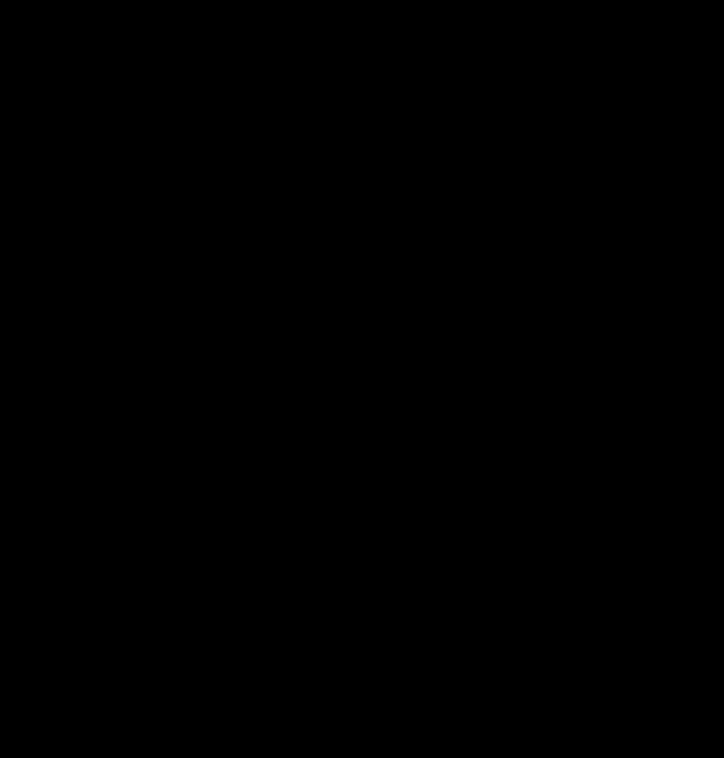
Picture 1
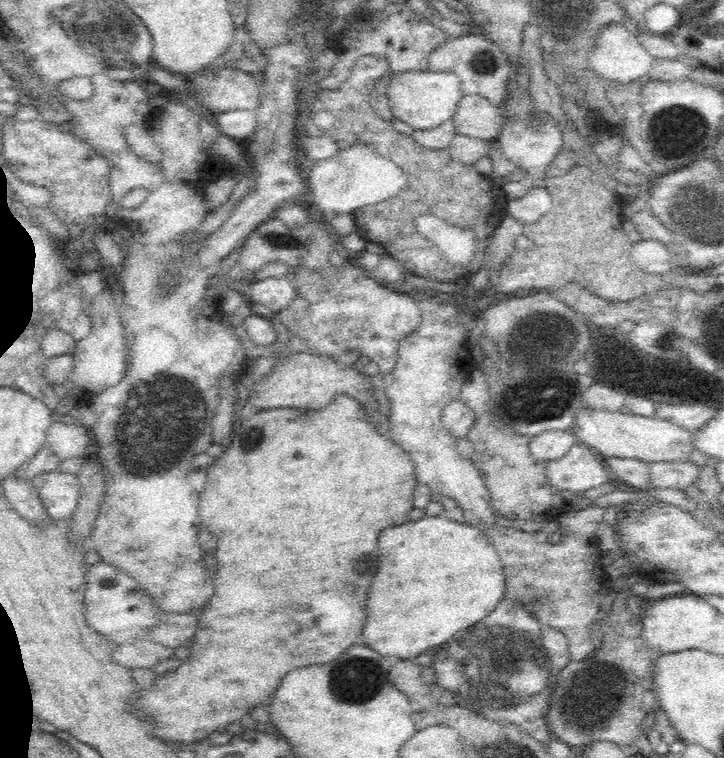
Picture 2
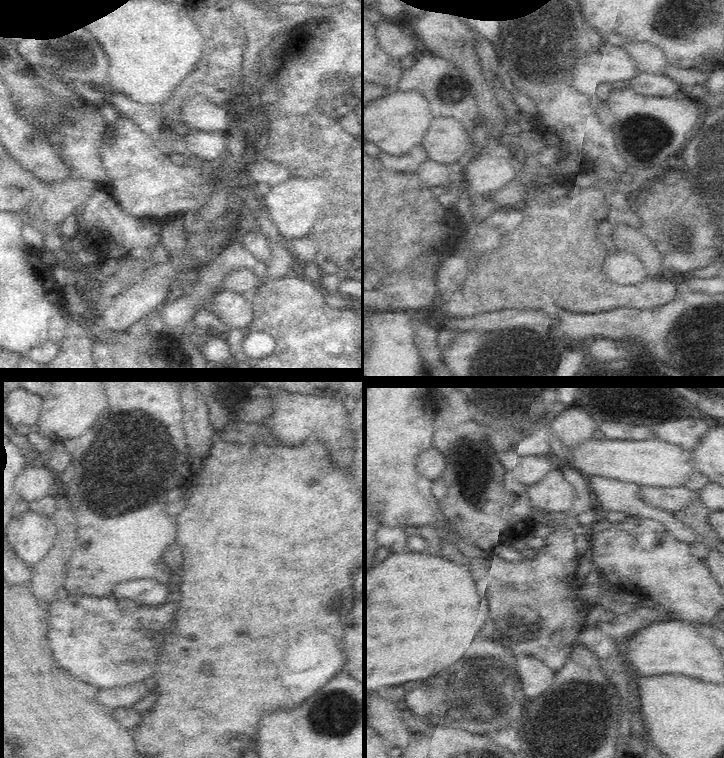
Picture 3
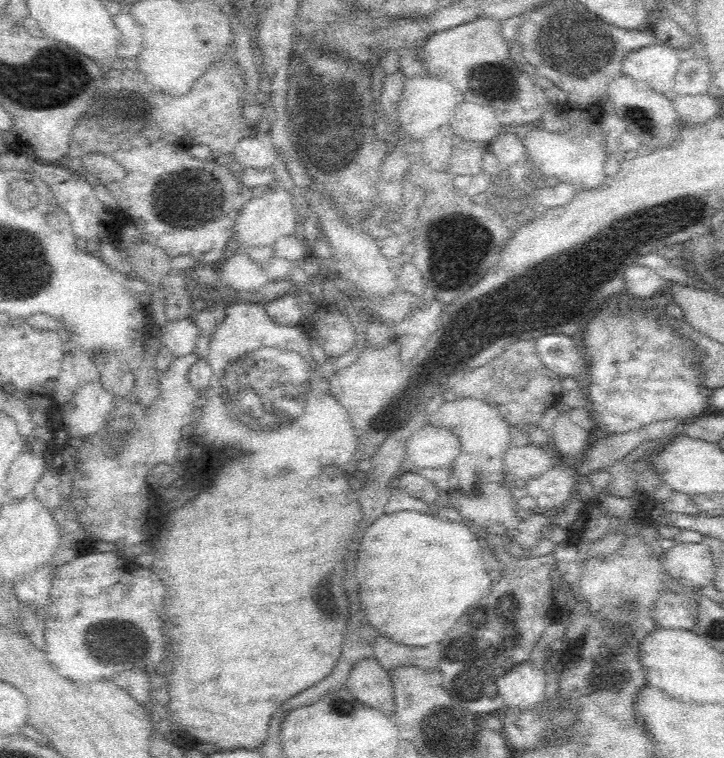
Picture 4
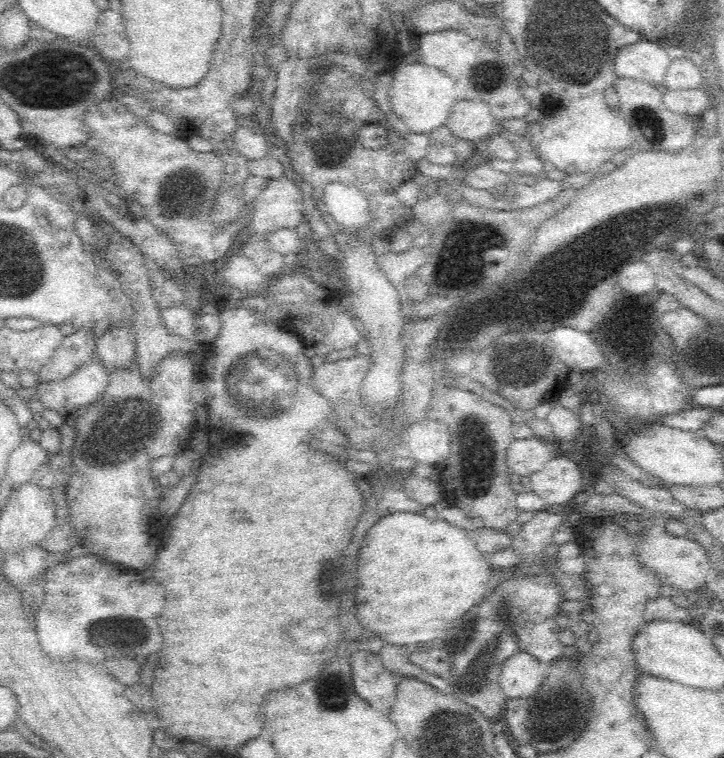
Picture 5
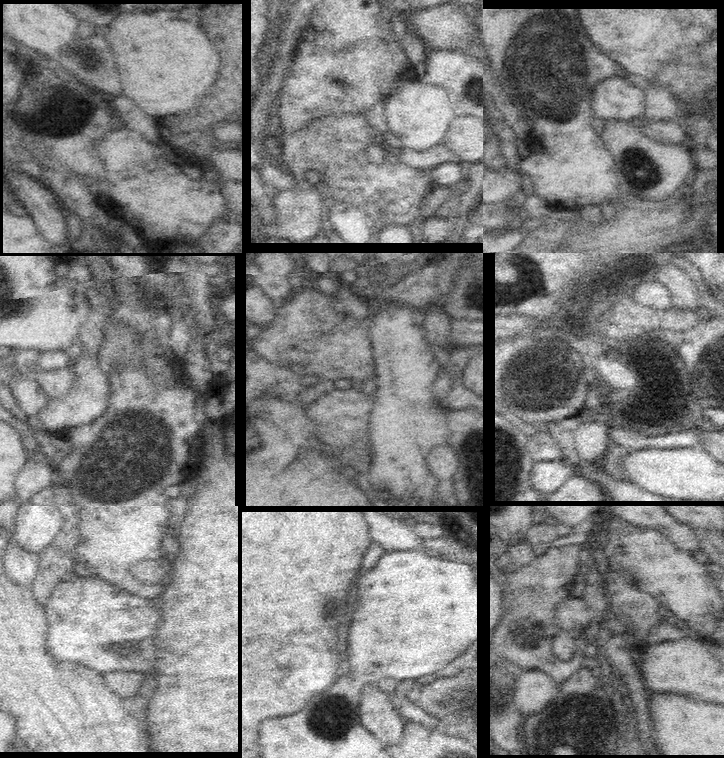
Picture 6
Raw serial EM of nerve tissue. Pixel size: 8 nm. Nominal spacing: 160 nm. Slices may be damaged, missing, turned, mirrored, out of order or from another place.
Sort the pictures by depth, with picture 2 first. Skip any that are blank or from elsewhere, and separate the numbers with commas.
2, 3, 6, 5, 4

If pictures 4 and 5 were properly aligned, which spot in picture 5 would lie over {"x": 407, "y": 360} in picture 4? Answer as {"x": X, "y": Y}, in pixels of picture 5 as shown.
{"x": 407, "y": 360}

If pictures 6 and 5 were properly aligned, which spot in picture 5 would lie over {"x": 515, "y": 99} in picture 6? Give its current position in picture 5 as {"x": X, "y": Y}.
{"x": 529, "y": 59}

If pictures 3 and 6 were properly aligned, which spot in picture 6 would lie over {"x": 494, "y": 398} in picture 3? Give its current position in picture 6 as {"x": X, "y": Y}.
{"x": 517, "y": 385}

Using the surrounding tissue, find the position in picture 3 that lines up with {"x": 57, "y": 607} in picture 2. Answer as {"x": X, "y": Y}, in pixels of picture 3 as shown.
{"x": 29, "y": 639}

